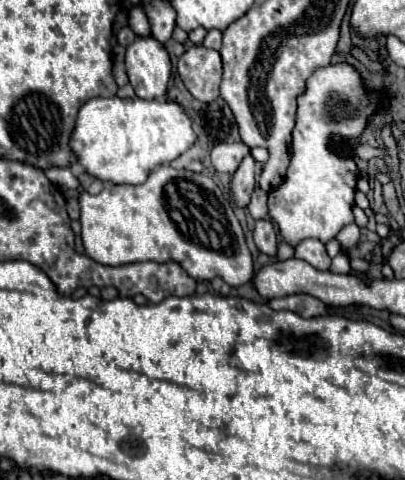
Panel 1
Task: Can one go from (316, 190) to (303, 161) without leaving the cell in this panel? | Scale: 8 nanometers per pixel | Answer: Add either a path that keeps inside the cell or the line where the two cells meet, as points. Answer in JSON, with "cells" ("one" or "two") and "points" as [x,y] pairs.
{"cells":"one","points":[[314,175]]}

